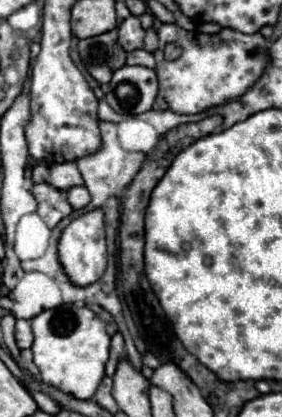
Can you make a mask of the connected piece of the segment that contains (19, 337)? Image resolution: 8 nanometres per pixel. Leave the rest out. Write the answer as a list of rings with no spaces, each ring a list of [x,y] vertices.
[[[18,319],[16,321],[16,343],[20,349],[30,349],[34,341],[34,333],[30,327],[30,321],[26,319]]]

